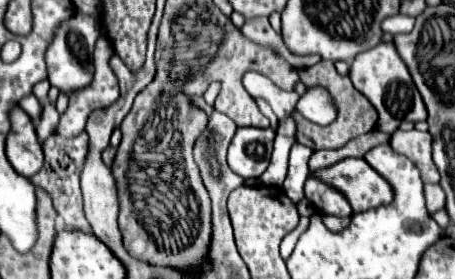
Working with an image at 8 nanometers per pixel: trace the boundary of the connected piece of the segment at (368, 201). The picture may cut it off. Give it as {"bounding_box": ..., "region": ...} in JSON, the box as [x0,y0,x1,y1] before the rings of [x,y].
{"bounding_box":[311,158,393,212],"region":[[[345,158],[331,168],[315,170],[311,178],[323,178],[327,186],[335,186],[347,202],[351,202],[353,212],[365,212],[383,206],[393,200],[393,190],[363,158]]]}

